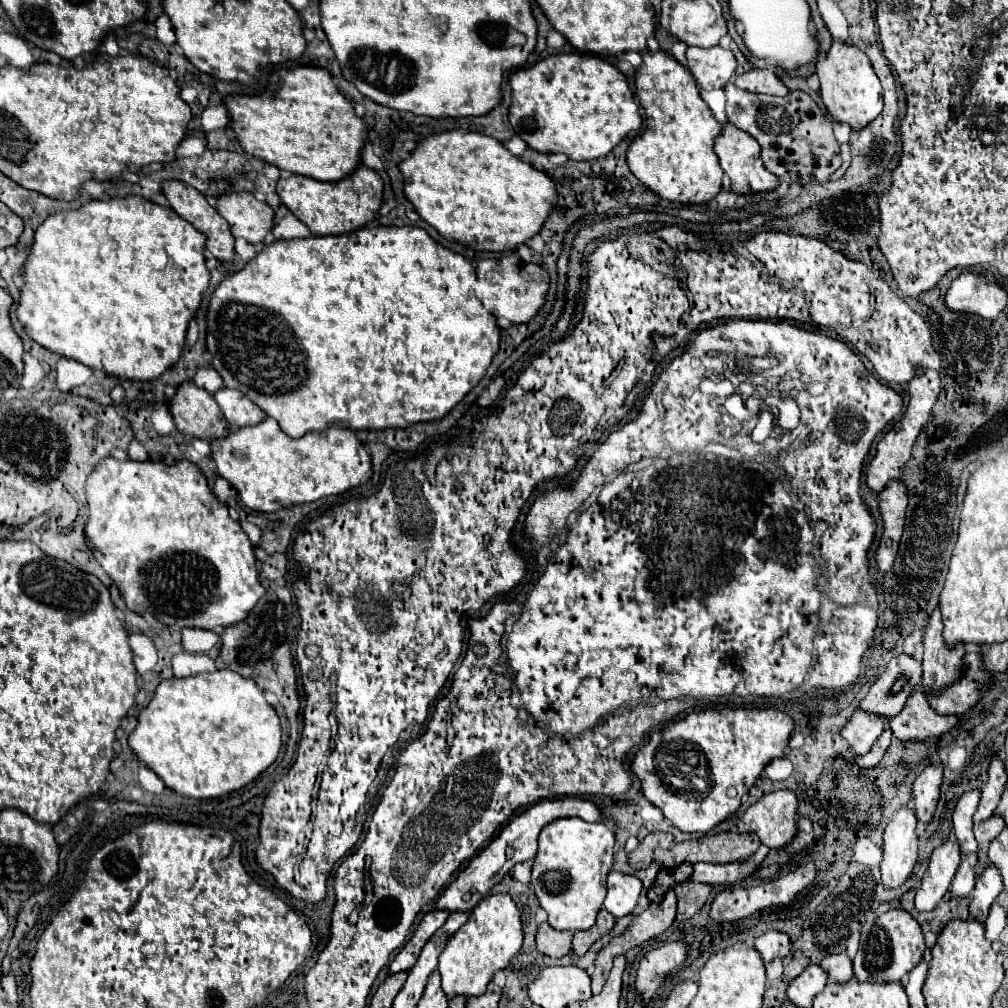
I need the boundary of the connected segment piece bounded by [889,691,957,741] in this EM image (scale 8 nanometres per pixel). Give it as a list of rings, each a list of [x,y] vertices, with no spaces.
[[[915,691],[903,711],[891,721],[891,731],[901,741],[923,741],[931,737],[941,737],[957,725],[957,717],[939,715],[927,705],[927,695]]]

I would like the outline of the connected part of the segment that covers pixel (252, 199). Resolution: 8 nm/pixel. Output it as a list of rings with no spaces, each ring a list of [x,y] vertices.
[[[253,193],[223,195],[217,199],[217,211],[231,225],[233,237],[241,237],[253,245],[263,243],[275,225],[275,211]]]

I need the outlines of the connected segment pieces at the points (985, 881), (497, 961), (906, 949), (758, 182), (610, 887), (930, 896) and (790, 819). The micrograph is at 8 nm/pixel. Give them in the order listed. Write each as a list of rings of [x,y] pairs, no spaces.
[[[989,865],[983,871],[983,875],[977,877],[975,889],[971,893],[971,903],[969,903],[971,919],[975,919],[979,923],[985,923],[985,919],[989,915],[989,909],[997,901],[997,897],[1001,895],[1001,891],[1003,891],[1001,875],[999,875],[997,867]]]
[[[489,895],[473,911],[469,921],[449,937],[443,953],[439,955],[441,985],[447,997],[453,995],[481,995],[497,971],[503,971],[509,961],[521,951],[523,925],[521,911],[509,895]]]
[[[891,909],[883,915],[879,915],[871,925],[863,927],[859,951],[853,959],[853,971],[857,981],[873,981],[873,983],[885,983],[885,981],[903,981],[909,971],[923,959],[925,953],[925,941],[919,923],[903,909]]]
[[[725,125],[723,127],[723,133],[717,137],[715,141],[715,153],[719,155],[719,161],[721,161],[721,167],[725,171],[725,175],[729,175],[731,179],[731,189],[737,193],[737,195],[753,195],[753,193],[767,193],[767,191],[773,191],[779,187],[779,179],[769,173],[761,161],[761,147],[759,143],[749,137],[749,133],[737,129],[735,125]]]
[[[611,871],[607,877],[607,899],[603,907],[617,919],[625,917],[635,909],[641,891],[643,881],[639,877]]]
[[[947,841],[945,845],[937,847],[931,855],[929,869],[923,875],[923,883],[915,895],[917,911],[933,911],[943,895],[949,891],[949,885],[959,869],[961,851],[955,841]]]
[[[773,791],[769,795],[763,795],[755,805],[751,805],[741,821],[737,823],[739,833],[755,833],[763,845],[767,845],[769,849],[781,849],[785,847],[789,841],[793,841],[793,837],[799,833],[797,827],[797,795],[793,791]]]

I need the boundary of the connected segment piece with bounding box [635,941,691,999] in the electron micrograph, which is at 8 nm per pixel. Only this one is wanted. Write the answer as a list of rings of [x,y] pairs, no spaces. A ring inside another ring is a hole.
[[[675,941],[675,943],[665,943],[653,951],[649,951],[637,969],[637,981],[635,989],[643,995],[643,999],[651,999],[661,983],[667,979],[667,975],[679,967],[685,965],[689,957],[691,945],[685,941]]]

